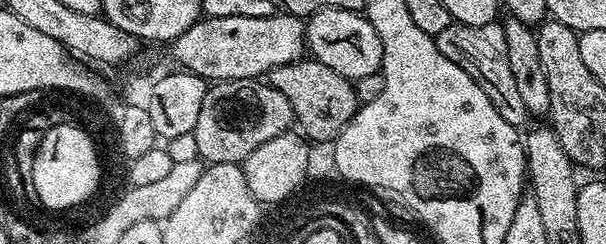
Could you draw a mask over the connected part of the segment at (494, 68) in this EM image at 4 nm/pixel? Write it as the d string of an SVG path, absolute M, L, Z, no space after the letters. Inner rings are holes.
M452 22L442 33L435 35L435 41L442 57L454 61L490 97L494 109L498 109L499 115L510 125L518 129L523 128L523 123L530 119L526 105L522 105L522 97L518 94L518 88L514 82L514 73L510 69L510 60L506 54L506 33L499 22L487 23L486 25L462 25L458 22Z

